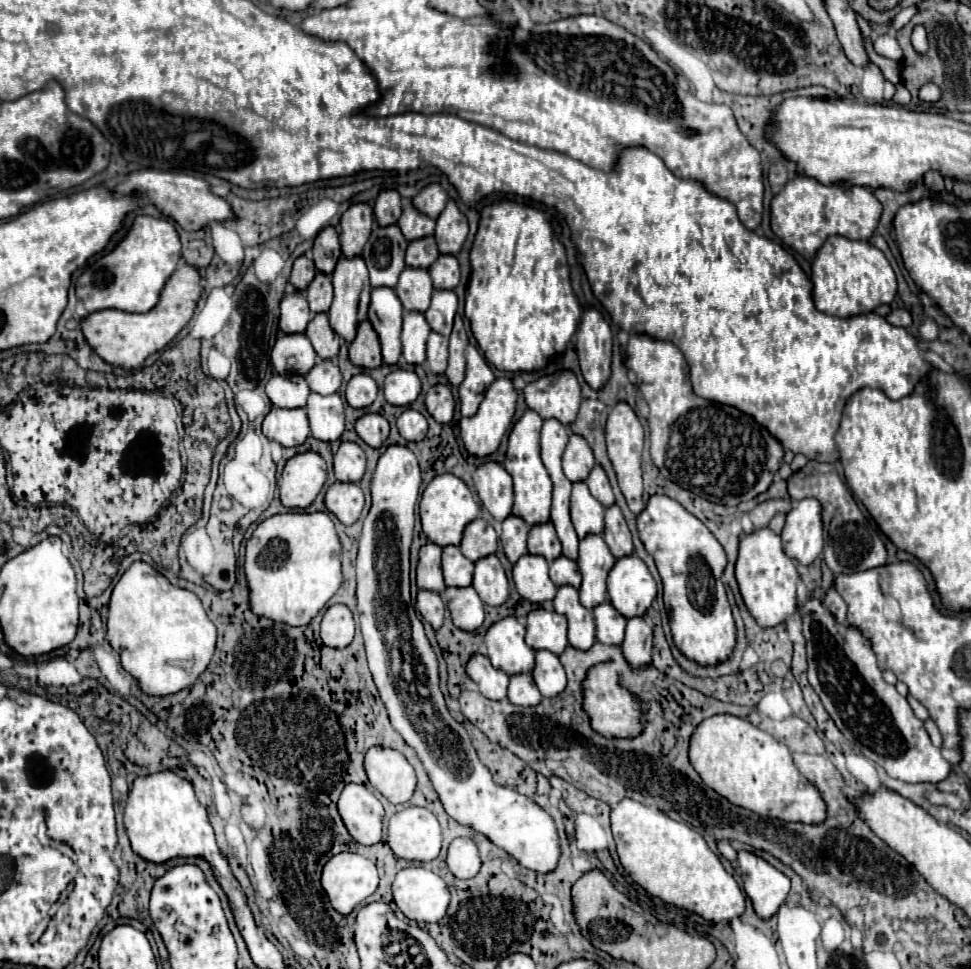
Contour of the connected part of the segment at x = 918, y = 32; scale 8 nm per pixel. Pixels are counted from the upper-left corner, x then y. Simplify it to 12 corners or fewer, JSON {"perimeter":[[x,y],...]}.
{"perimeter":[[923,25],[911,33],[911,43],[917,53],[927,53],[929,41]]}

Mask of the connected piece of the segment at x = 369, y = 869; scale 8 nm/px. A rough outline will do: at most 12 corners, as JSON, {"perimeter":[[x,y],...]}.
{"perimeter":[[333,855],[321,885],[341,915],[377,889],[375,863]]}

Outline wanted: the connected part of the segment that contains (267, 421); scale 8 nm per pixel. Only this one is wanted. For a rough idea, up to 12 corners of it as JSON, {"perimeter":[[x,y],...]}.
{"perimeter":[[273,407],[263,435],[283,447],[309,437],[305,409]]}

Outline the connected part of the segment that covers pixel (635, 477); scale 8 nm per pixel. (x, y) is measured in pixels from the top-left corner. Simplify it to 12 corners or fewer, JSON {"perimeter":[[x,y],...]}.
{"perimeter":[[625,401],[607,417],[607,451],[629,509],[643,503],[643,425]]}

